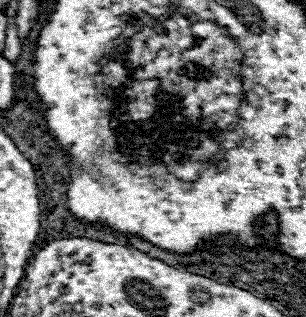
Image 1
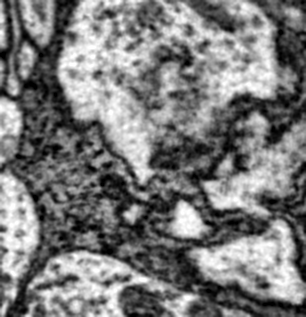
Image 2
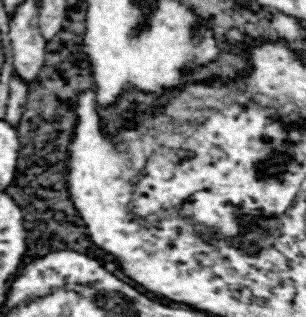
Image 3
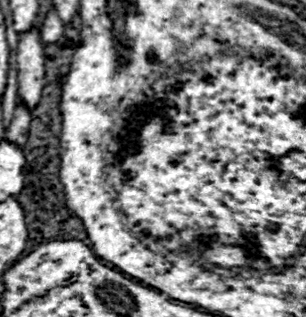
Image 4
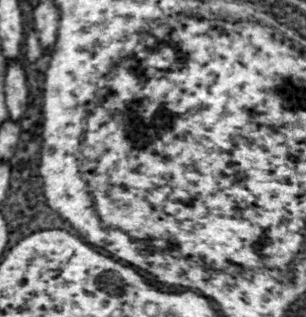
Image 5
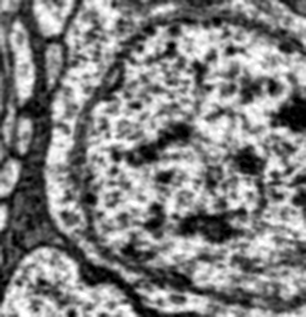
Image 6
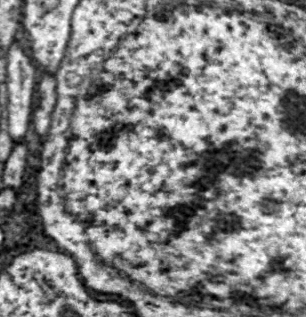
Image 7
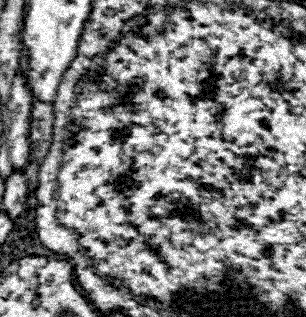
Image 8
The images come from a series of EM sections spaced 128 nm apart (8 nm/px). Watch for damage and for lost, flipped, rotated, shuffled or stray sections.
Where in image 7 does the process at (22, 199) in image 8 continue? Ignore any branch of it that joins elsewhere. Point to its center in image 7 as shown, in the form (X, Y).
(13, 177)

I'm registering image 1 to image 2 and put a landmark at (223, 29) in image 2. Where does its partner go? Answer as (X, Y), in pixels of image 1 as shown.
(221, 14)

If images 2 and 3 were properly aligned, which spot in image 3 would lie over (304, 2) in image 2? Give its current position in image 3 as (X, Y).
(295, 11)

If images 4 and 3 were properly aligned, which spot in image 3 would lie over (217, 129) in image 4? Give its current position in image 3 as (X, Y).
(208, 136)

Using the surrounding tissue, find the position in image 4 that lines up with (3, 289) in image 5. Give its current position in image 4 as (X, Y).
(9, 300)

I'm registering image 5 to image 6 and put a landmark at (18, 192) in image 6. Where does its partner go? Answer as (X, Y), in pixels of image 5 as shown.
(9, 186)

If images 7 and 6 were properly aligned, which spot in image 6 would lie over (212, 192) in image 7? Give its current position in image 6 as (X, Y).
(216, 193)

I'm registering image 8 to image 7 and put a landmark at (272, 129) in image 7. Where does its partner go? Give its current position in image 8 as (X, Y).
(274, 134)

